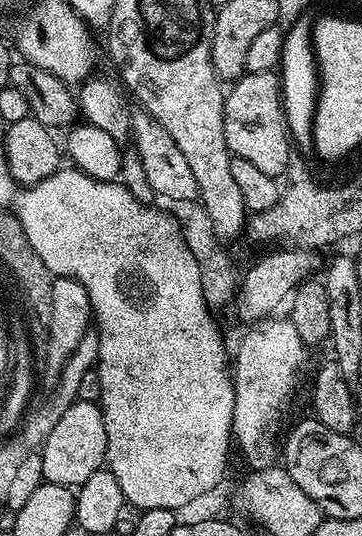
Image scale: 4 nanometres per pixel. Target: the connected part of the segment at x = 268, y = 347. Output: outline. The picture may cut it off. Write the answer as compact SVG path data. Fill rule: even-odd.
M266 318L259 321L240 342L234 354L233 384L235 386L232 411L232 435L251 471L273 467L276 454L268 435L276 424L282 408L293 394L306 346L298 338L291 320Z

